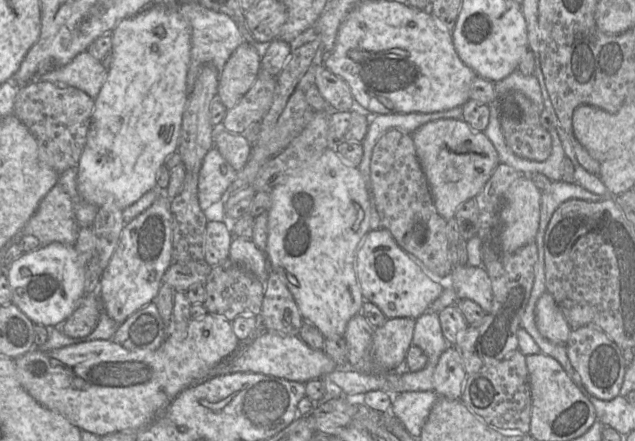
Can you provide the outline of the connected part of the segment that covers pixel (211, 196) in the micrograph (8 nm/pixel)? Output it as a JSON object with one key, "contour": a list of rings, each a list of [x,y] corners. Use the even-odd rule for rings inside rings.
{"contour":[[[215,146],[207,152],[198,177],[198,201],[202,211],[222,199],[236,175],[237,171]]]}

